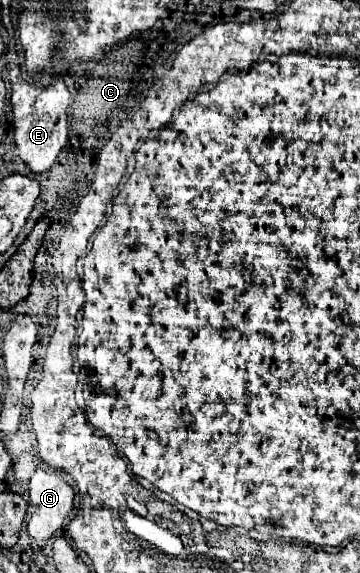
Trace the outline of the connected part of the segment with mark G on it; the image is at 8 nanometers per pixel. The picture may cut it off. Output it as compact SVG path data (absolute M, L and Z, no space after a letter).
M37 470L37 472L33 474L33 478L30 479L27 490L29 503L27 502L27 512L25 512L21 529L26 527L29 536L40 545L49 541L51 536L55 536L59 530L63 530L65 520L69 518L69 514L71 514L73 508L75 508L75 502L73 502L73 500L75 500L75 492L73 492L73 488L71 488L67 482L63 482L61 476L59 476L57 472L53 472L53 470Z

